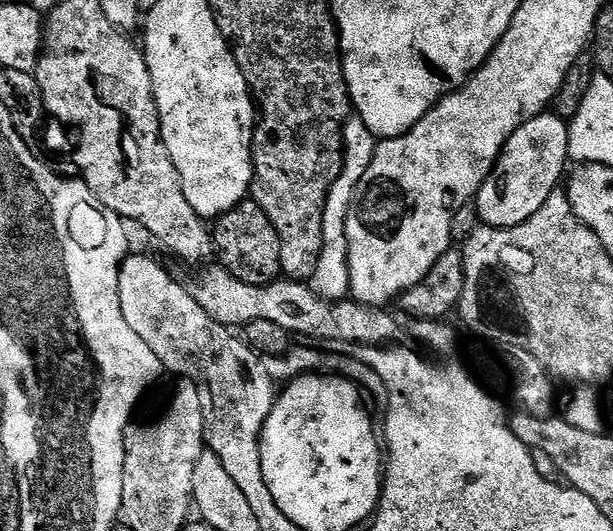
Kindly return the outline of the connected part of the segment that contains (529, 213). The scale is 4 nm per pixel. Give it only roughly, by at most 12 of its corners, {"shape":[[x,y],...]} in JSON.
{"shape":[[569,124],[509,138],[474,198],[487,227],[533,217],[565,176]]}

